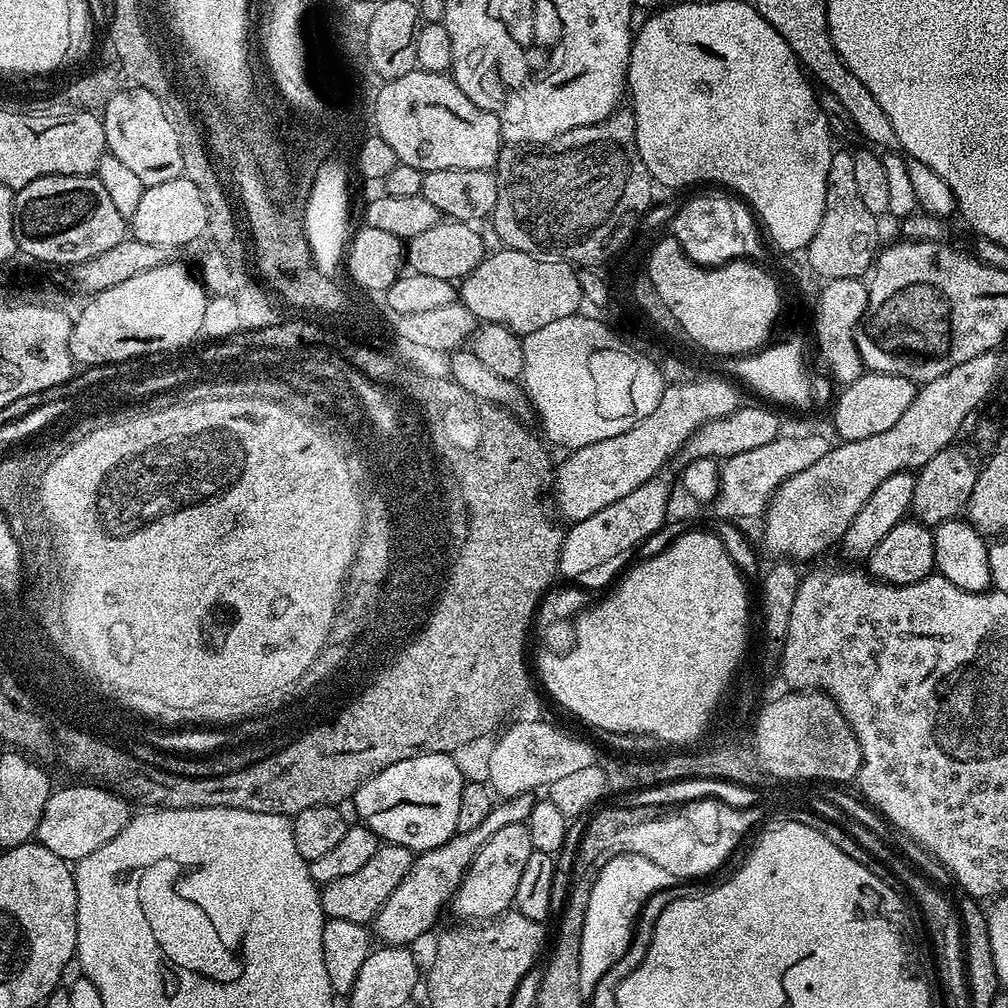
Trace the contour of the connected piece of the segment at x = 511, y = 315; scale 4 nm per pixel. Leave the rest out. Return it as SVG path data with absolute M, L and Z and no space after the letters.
M501 247L500 252L485 255L484 261L459 285L459 299L474 314L477 321L485 324L506 326L511 332L523 338L534 330L542 330L549 322L558 322L558 318L577 315L581 311L580 304L584 295L578 282L578 271L566 260L531 256L513 248Z

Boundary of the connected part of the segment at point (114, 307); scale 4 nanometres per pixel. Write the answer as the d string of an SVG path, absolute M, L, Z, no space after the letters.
M159 264L145 272L134 274L134 278L126 278L126 282L118 282L118 286L110 286L110 290L102 290L91 297L92 300L75 317L72 336L68 340L68 349L73 361L80 366L97 366L118 364L137 357L151 357L151 352L172 352L175 348L184 348L195 336L201 335L202 314L206 314L210 296L201 281L184 264Z

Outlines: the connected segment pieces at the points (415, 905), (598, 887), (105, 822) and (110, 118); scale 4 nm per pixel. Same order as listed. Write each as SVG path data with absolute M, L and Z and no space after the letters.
M531 792L507 797L493 805L490 814L477 829L457 832L442 846L419 853L413 859L406 877L402 878L398 890L394 890L390 898L386 898L382 910L376 915L374 932L376 928L377 934L384 939L381 941L388 946L408 946L413 943L411 940L426 935L435 926L442 907L444 909L447 907L453 894L460 888L461 878L465 876L470 862L476 856L477 849L503 827L525 823L535 801L535 795Z
M623 852L602 866L594 882L594 890L590 890L590 906L586 906L586 922L582 926L583 973L579 985L583 986L584 992L592 992L594 986L598 986L598 978L602 978L602 974L606 974L606 970L610 970L618 958L622 958L626 946L632 941L632 929L636 927L642 906L658 890L671 887L673 880L670 870L662 870L658 862L650 862L650 858L646 858L643 852Z
M92 782L76 783L80 784L72 784L69 788L57 787L50 792L35 833L35 839L46 846L46 850L54 850L58 858L69 862L94 854L98 846L117 836L130 819L130 804L123 796Z
M133 86L116 92L114 98L102 110L107 151L119 158L145 186L158 186L158 182L170 182L183 173L181 151L174 126L165 119L162 102L150 90Z

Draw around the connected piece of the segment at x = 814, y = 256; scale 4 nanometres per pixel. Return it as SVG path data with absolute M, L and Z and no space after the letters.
M833 151L822 222L806 249L807 267L825 281L863 277L873 267L878 255L878 220L870 214L870 210L866 210L862 197L858 195L858 182L854 178L854 158L851 151L844 151L846 152Z

